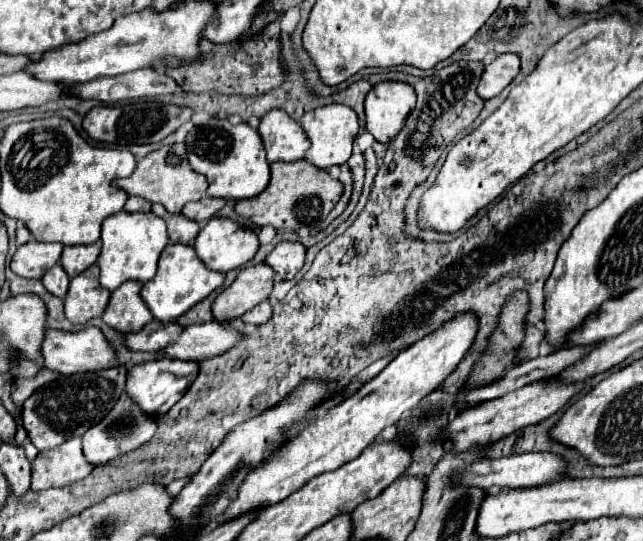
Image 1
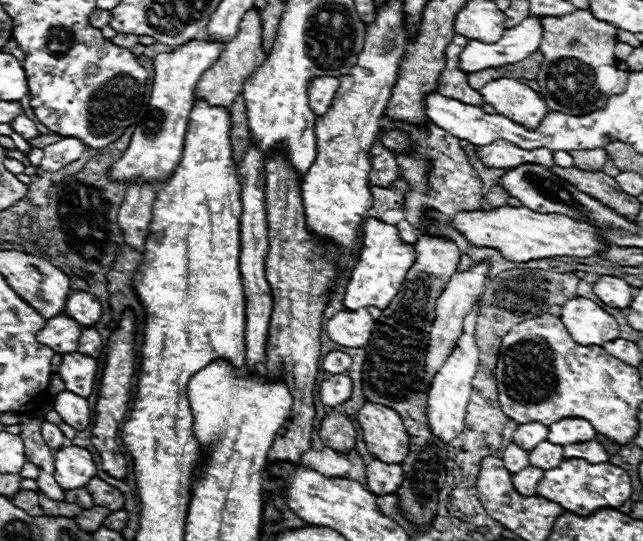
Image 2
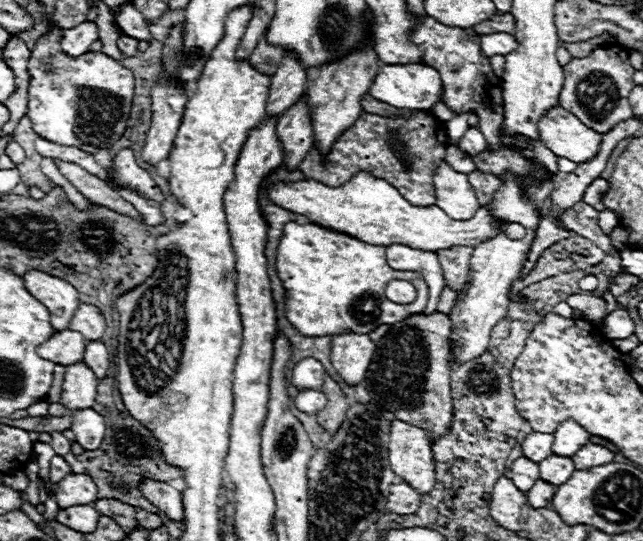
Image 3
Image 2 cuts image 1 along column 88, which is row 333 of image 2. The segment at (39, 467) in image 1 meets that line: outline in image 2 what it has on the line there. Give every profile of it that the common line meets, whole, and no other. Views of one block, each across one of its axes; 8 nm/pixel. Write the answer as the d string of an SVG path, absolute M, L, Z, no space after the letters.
M476 302L474 312L464 318L464 332L458 338L458 344L454 352L448 356L448 360L442 364L438 378L434 378L430 392L428 392L428 406L426 406L426 418L428 418L428 428L436 438L442 442L454 440L462 430L464 430L464 416L466 416L466 406L468 398L472 392L472 378L476 376L478 370L478 346L474 342L474 328L476 328L476 316L480 310L480 302Z

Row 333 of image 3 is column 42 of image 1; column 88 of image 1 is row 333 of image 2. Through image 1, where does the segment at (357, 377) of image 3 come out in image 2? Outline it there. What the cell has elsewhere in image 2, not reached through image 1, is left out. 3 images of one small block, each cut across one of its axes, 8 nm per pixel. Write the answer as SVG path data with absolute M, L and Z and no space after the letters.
M366 308L354 312L342 310L326 322L326 332L330 340L350 348L364 348L374 330L374 318Z

